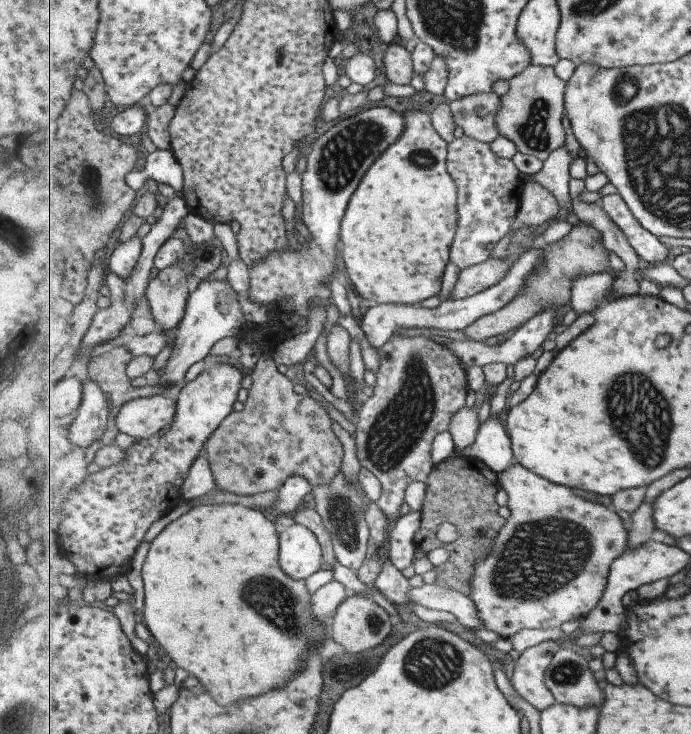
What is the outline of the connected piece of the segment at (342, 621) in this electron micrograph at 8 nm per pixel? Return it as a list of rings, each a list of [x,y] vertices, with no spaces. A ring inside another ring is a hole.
[[[356,594],[347,598],[338,609],[332,620],[331,636],[335,642],[344,647],[347,653],[359,654],[383,644],[391,632],[395,619],[387,614],[383,606],[373,602],[365,595]]]

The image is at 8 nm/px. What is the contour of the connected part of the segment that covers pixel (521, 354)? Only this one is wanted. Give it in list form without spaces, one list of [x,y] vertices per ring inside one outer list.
[[[548,307],[545,311],[533,316],[533,319],[530,319],[525,325],[515,330],[515,334],[510,338],[507,340],[502,339],[498,346],[485,346],[485,344],[481,342],[470,339],[465,341],[461,340],[461,342],[459,342],[459,340],[449,340],[443,346],[452,354],[455,354],[466,368],[473,366],[487,368],[492,365],[506,366],[508,364],[514,366],[516,363],[519,363],[522,359],[529,357],[535,352],[535,350],[547,340],[547,336],[549,336],[551,332],[554,332],[553,328],[555,328],[557,309],[557,307]]]

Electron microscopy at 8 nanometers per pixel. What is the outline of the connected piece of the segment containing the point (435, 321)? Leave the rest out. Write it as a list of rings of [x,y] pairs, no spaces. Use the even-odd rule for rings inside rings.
[[[541,248],[528,249],[520,255],[507,272],[506,278],[503,278],[499,284],[479,295],[464,299],[448,299],[435,309],[423,308],[417,305],[405,305],[404,303],[379,303],[371,304],[368,311],[363,316],[363,322],[360,324],[365,332],[368,342],[379,350],[396,334],[399,330],[441,330],[441,332],[459,332],[465,331],[471,327],[473,322],[483,316],[498,312],[506,308],[511,301],[517,299],[521,292],[526,290],[530,277],[546,266],[546,252]]]

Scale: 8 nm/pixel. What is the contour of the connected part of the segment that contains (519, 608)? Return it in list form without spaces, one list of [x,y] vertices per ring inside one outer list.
[[[518,462],[506,471],[497,474],[500,479],[500,484],[503,484],[503,489],[509,496],[508,508],[511,511],[511,516],[508,518],[507,524],[503,526],[503,529],[499,530],[491,554],[484,559],[480,559],[474,565],[474,576],[472,577],[470,587],[472,589],[471,598],[477,606],[479,619],[483,622],[483,625],[486,624],[485,629],[493,631],[499,637],[511,641],[513,636],[516,636],[520,631],[526,629],[560,629],[561,626],[569,623],[570,620],[582,620],[584,617],[587,617],[595,608],[598,608],[599,602],[601,602],[601,598],[605,594],[607,578],[609,578],[609,566],[614,564],[617,558],[625,554],[625,550],[628,548],[630,538],[627,530],[625,530],[623,520],[619,518],[619,514],[616,514],[615,510],[605,508],[603,504],[585,500],[585,498],[577,496],[570,487],[549,481],[534,471],[529,471],[527,468],[524,468]]]

